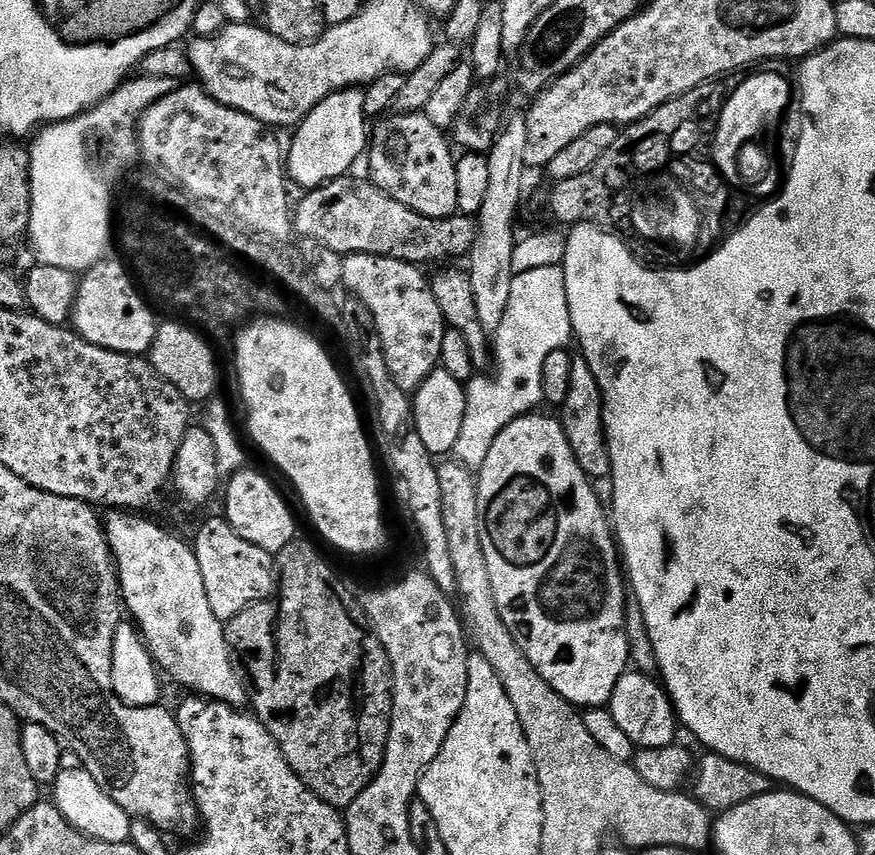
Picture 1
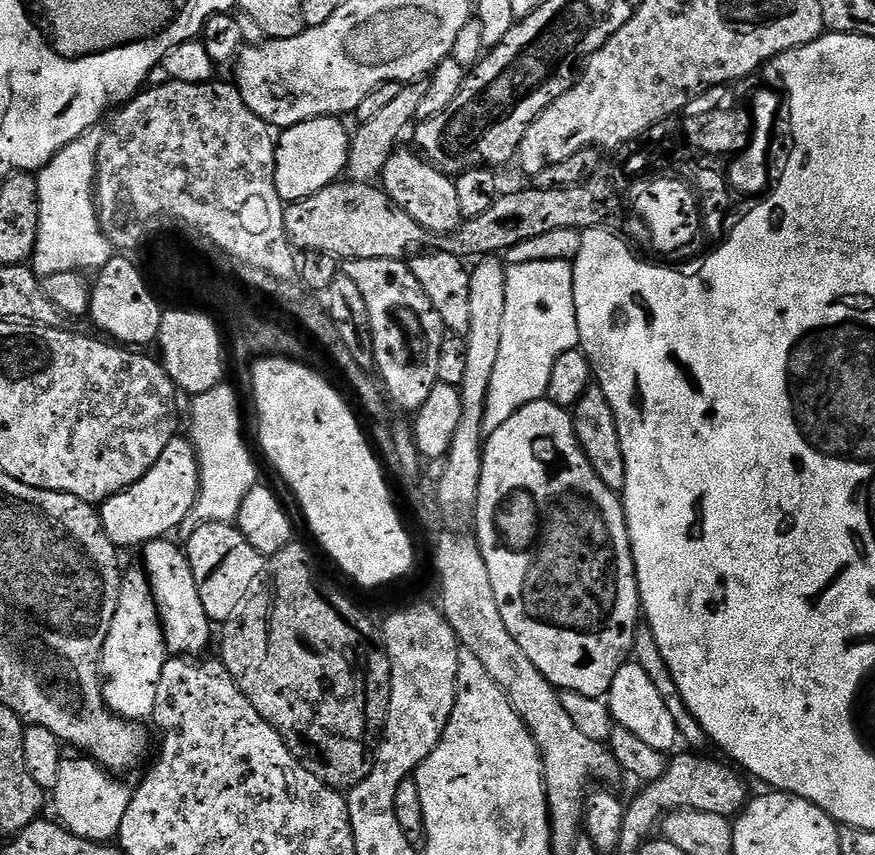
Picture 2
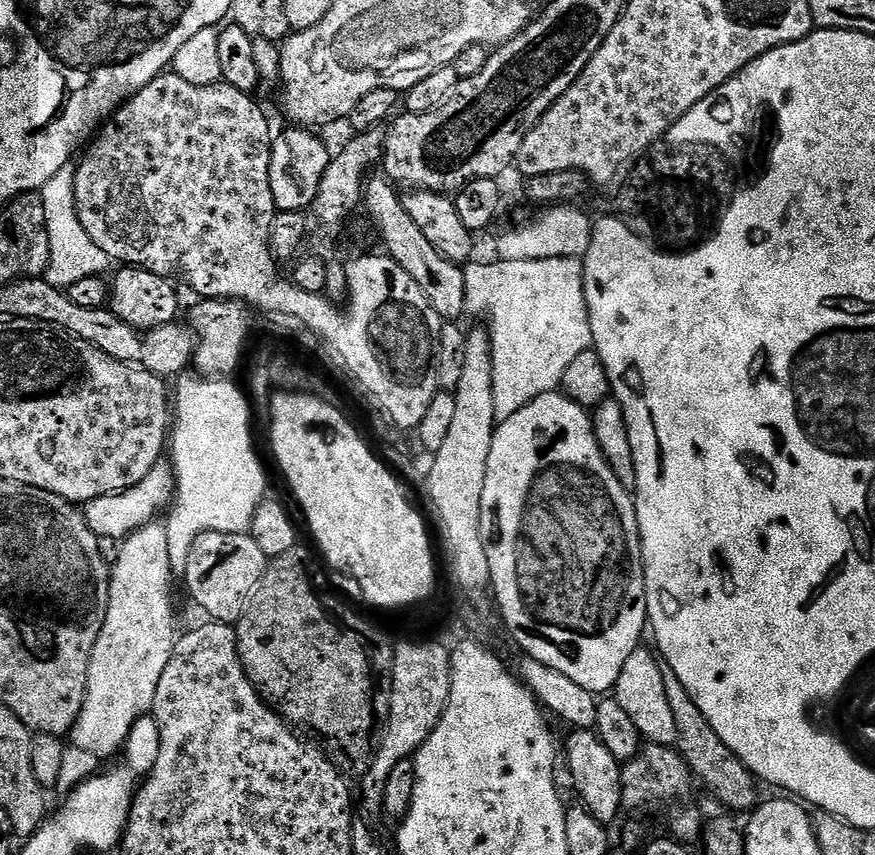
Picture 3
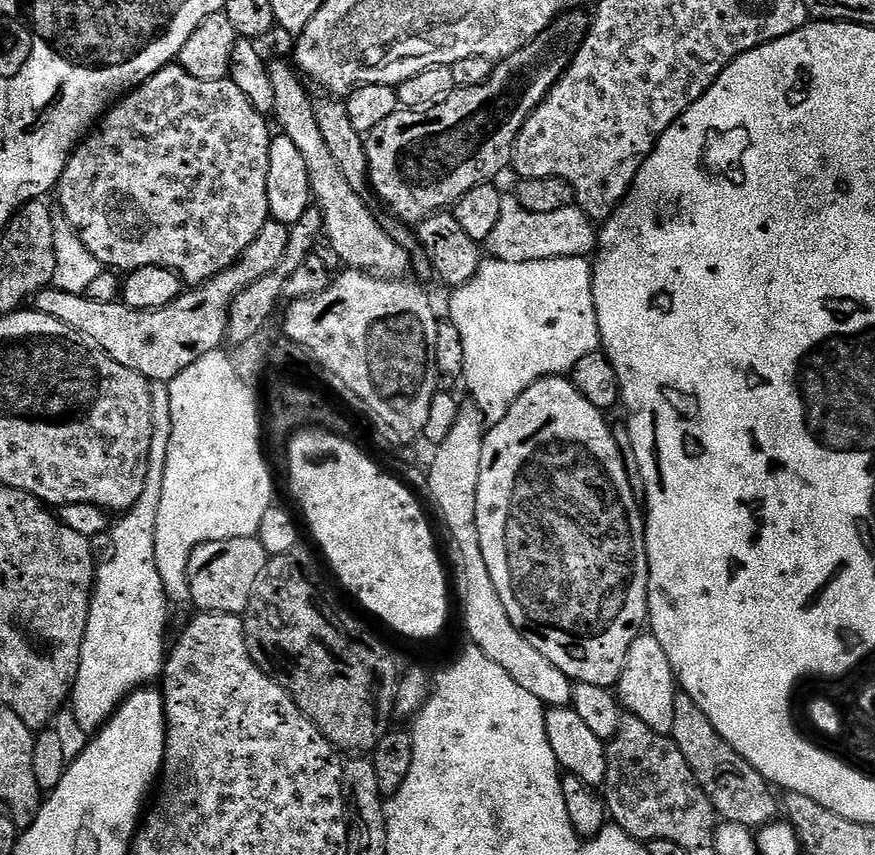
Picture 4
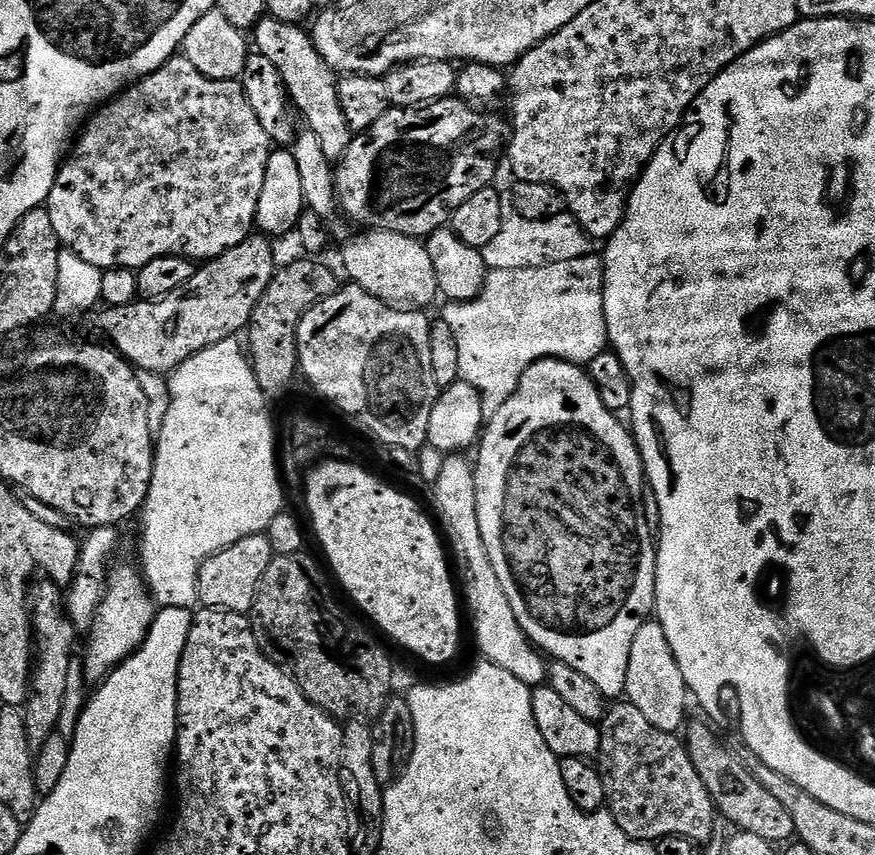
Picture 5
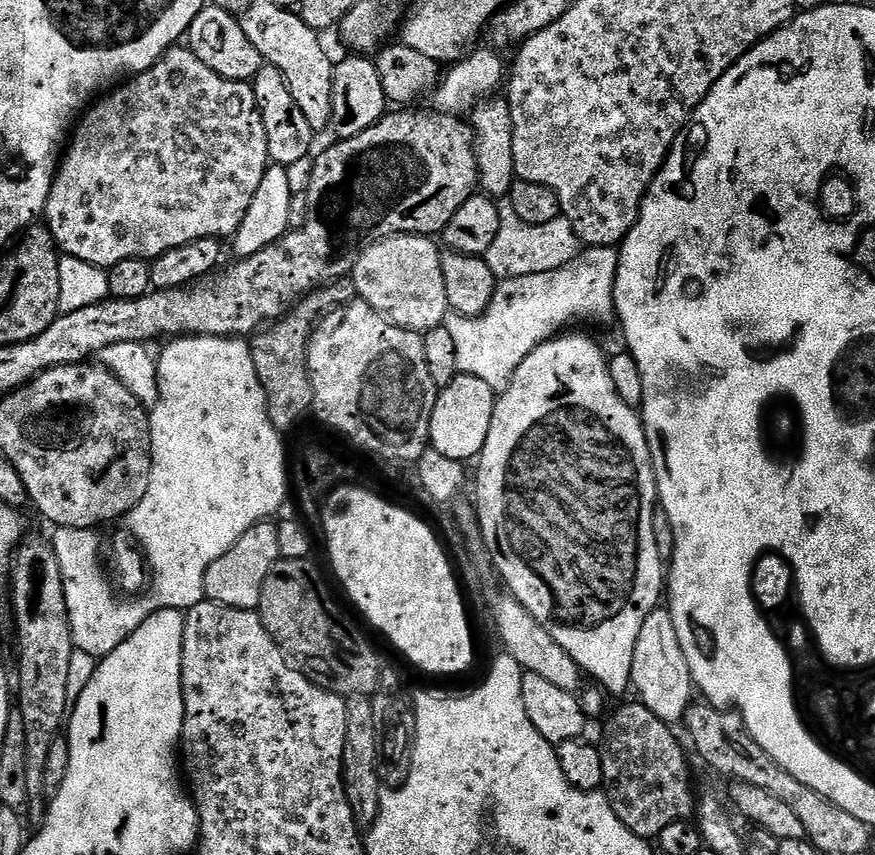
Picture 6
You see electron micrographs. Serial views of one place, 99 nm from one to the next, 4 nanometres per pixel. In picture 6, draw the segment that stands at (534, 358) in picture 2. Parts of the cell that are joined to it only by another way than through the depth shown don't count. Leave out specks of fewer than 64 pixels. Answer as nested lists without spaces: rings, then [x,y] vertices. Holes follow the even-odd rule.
[[[598,246],[597,248],[585,247],[576,255],[573,260],[566,262],[566,266],[558,266],[558,270],[546,270],[546,274],[534,274],[523,281],[524,301],[520,304],[520,312],[496,312],[489,311],[483,316],[475,317],[474,324],[476,329],[473,330],[472,336],[476,339],[476,344],[466,344],[466,342],[458,343],[458,366],[461,373],[465,376],[473,376],[474,378],[482,378],[482,382],[486,382],[486,386],[497,390],[503,390],[508,387],[508,379],[514,374],[514,370],[518,370],[518,366],[522,366],[522,362],[526,362],[526,358],[540,344],[545,344],[547,340],[551,340],[554,336],[559,336],[565,330],[571,329],[573,326],[584,326],[580,324],[608,324],[613,323],[614,313],[616,311],[616,303],[614,302],[614,282],[618,274],[618,262],[620,261],[620,253],[615,247],[607,248],[606,246]]]

